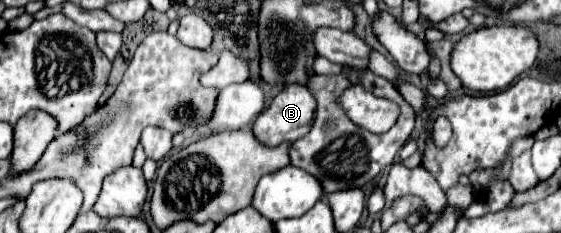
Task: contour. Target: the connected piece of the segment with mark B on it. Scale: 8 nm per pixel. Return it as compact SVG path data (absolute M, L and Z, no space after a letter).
M292 84L286 86L272 102L268 108L264 108L258 118L252 124L252 132L256 136L256 140L264 146L278 146L282 142L294 142L300 136L306 136L306 132L310 132L312 126L312 118L316 112L316 98L312 96L312 92L304 86Z

